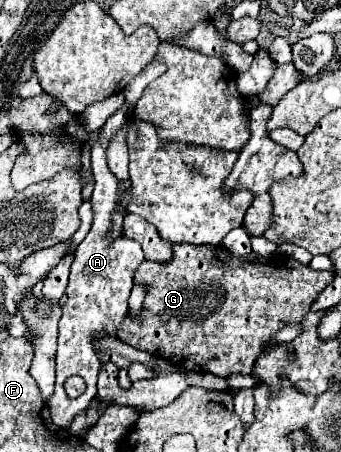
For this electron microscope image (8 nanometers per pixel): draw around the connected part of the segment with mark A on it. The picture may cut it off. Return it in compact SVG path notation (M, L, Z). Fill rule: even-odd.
M124 101L124 105L114 111L100 129L102 143L92 147L92 175L94 175L94 193L92 193L92 207L94 207L94 223L86 239L78 245L74 253L74 261L70 267L70 281L66 287L68 301L62 305L62 319L58 323L58 353L56 353L56 387L52 397L48 399L48 409L52 415L54 425L68 427L76 413L84 411L96 395L96 377L100 371L100 361L92 349L92 341L96 335L109 334L116 336L126 313L128 313L128 295L134 287L132 277L134 269L144 261L142 247L138 241L126 241L126 237L118 237L118 241L110 241L108 231L112 225L114 207L120 205L126 211L126 201L130 193L126 191L122 197L118 195L118 179L110 173L106 165L106 147L112 135L124 125L128 115L132 113L134 105ZM72 375L80 375L86 381L86 391L78 399L70 399L64 391L64 381Z

